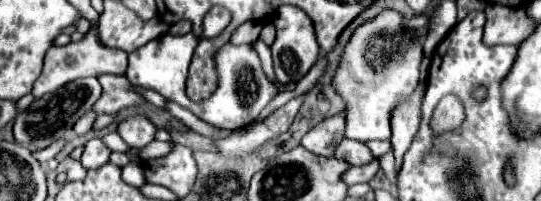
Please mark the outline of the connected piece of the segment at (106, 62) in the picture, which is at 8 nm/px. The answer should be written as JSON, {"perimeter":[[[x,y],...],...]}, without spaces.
{"perimeter":[[[94,30],[88,32],[86,38],[82,38],[80,42],[70,42],[62,48],[58,46],[50,46],[44,58],[44,70],[40,74],[40,78],[36,80],[32,94],[36,98],[48,94],[48,92],[56,92],[58,88],[62,88],[64,84],[82,78],[82,76],[102,76],[102,74],[116,74],[116,76],[124,76],[128,68],[128,52],[124,50],[112,50],[112,48],[102,48],[96,42]]]}

